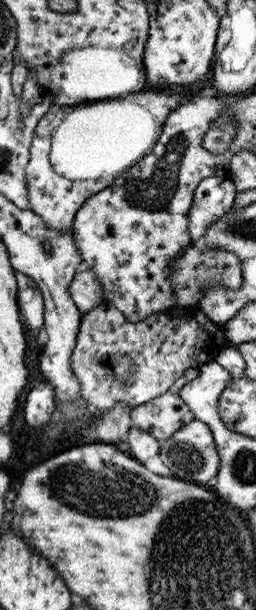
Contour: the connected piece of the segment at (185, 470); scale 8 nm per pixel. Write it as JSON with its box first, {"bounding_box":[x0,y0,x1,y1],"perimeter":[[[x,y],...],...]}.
{"bounding_box":[156,419,221,483],"perimeter":[[[193,419],[180,427],[172,436],[156,442],[159,447],[158,456],[169,467],[173,477],[181,481],[209,483],[220,471],[221,457],[214,441],[214,434],[204,421]]]}

